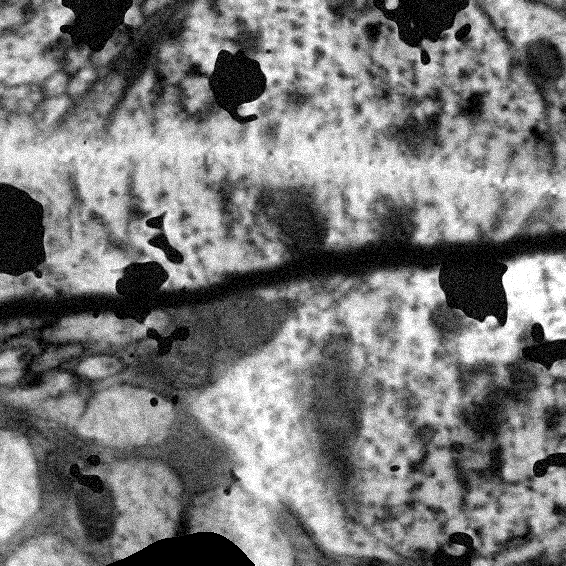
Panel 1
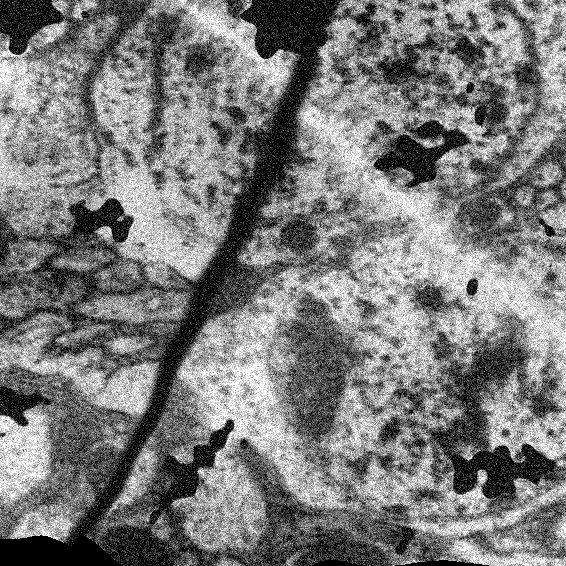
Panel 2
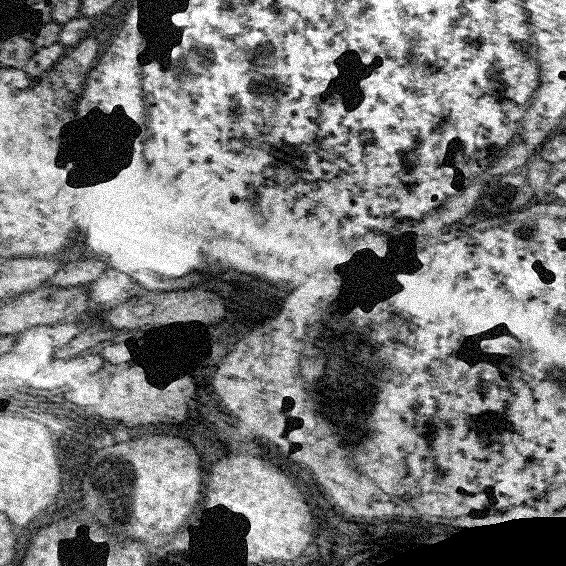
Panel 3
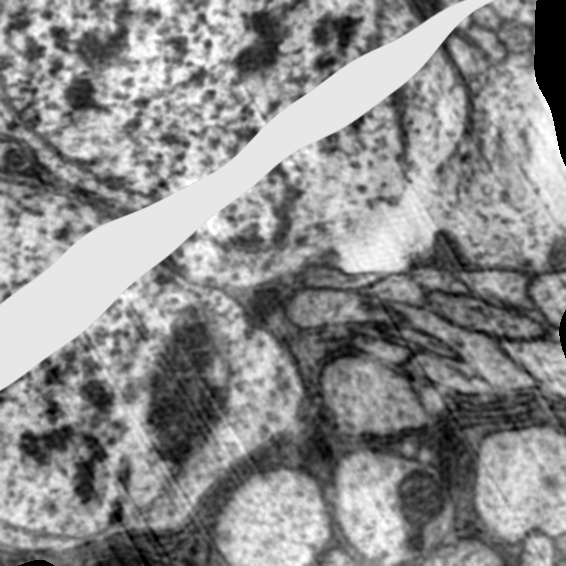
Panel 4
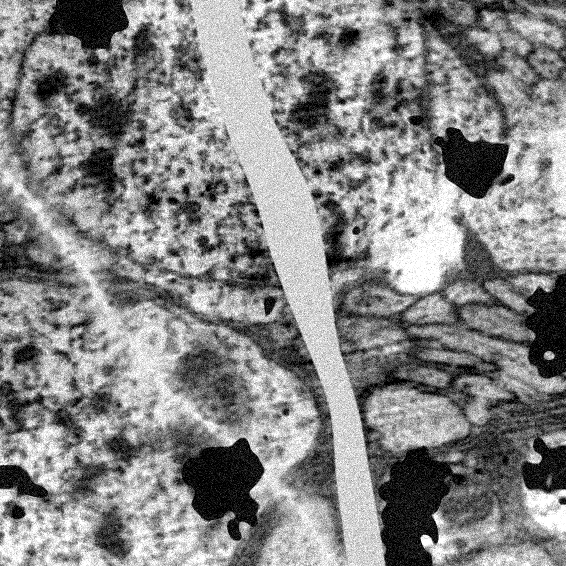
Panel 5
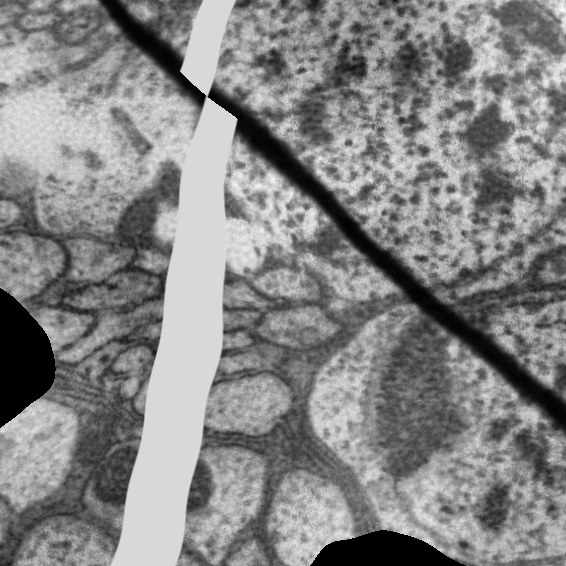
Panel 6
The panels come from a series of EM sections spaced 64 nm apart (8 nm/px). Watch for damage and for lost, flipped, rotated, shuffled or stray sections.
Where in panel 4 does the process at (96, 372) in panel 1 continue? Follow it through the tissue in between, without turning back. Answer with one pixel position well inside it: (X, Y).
(392, 354)

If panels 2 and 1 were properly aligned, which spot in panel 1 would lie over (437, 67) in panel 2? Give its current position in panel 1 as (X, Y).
(454, 129)

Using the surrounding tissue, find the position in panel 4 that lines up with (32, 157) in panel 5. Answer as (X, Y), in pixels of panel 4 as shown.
(11, 81)

